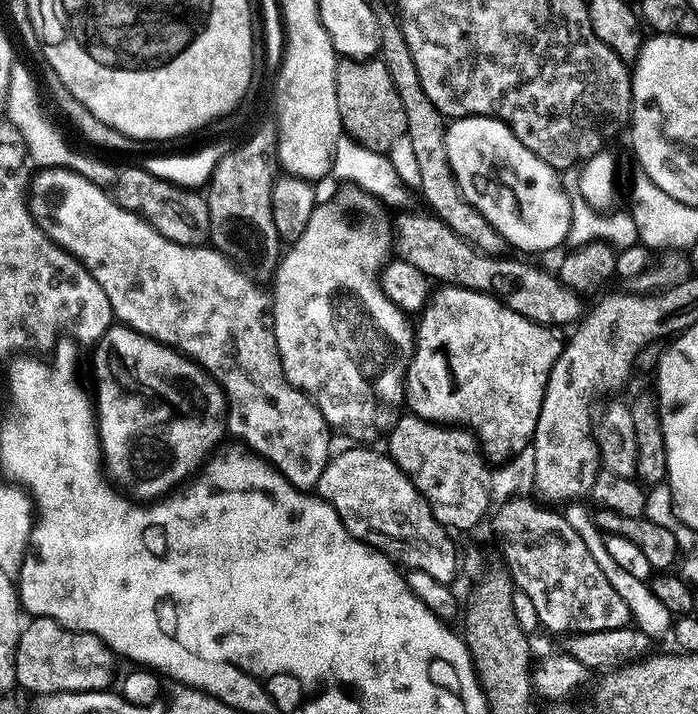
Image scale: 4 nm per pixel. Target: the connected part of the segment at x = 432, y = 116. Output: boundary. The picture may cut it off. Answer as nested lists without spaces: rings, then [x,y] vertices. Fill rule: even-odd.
[[[381,11],[378,16],[380,22],[380,51],[378,53],[379,59],[383,60],[384,65],[386,66],[386,70],[390,70],[390,78],[394,78],[394,90],[398,90],[398,98],[402,98],[402,110],[406,110],[406,126],[408,127],[408,131],[406,135],[408,136],[411,148],[415,153],[415,161],[418,162],[419,167],[419,181],[420,186],[418,189],[419,195],[424,195],[424,200],[429,204],[427,207],[430,209],[431,215],[438,217],[442,222],[446,222],[446,226],[450,226],[450,230],[454,230],[454,234],[458,234],[463,240],[466,241],[470,246],[474,246],[480,252],[485,252],[486,254],[490,254],[491,256],[499,256],[501,254],[507,253],[509,251],[510,245],[508,245],[504,239],[502,238],[502,234],[498,234],[498,230],[494,230],[494,226],[490,226],[490,222],[486,222],[486,218],[482,218],[482,214],[478,209],[472,205],[472,203],[465,198],[462,194],[462,190],[458,186],[458,182],[454,178],[454,170],[450,166],[450,158],[446,154],[446,134],[444,133],[444,129],[446,127],[446,118],[439,110],[434,106],[434,102],[430,102],[430,98],[426,98],[426,90],[422,90],[422,82],[418,78],[418,66],[414,66],[414,58],[410,54],[410,46],[406,42],[406,38],[404,37],[404,29],[402,27],[401,21],[399,19],[396,20],[391,16],[388,12]]]

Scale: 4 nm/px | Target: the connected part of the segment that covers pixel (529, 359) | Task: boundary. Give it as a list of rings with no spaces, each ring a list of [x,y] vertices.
[[[455,286],[437,289],[429,295],[418,316],[420,325],[417,323],[414,328],[412,361],[404,377],[407,411],[434,424],[467,426],[475,432],[489,461],[508,461],[516,452],[531,445],[538,410],[542,410],[544,387],[560,353],[561,341],[556,341],[551,327],[522,318],[522,314],[510,310],[486,292]]]

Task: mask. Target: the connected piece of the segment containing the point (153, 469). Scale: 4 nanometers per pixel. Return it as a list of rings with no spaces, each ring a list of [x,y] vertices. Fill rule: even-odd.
[[[128,384],[120,392],[112,388],[112,404],[94,404],[103,467],[117,489],[140,502],[167,497],[203,469],[209,457],[221,447],[220,439],[225,439],[228,410],[227,400],[220,404],[212,400],[216,412],[176,412],[164,396],[156,400],[148,392],[152,388],[140,388],[140,384],[132,388]],[[148,400],[152,400],[152,408],[148,408]]]

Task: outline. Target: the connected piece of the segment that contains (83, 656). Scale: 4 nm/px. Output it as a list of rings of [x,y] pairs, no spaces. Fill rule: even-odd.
[[[48,616],[29,619],[18,638],[16,683],[28,692],[52,696],[66,692],[102,692],[112,680],[114,653],[92,632],[64,628]]]

